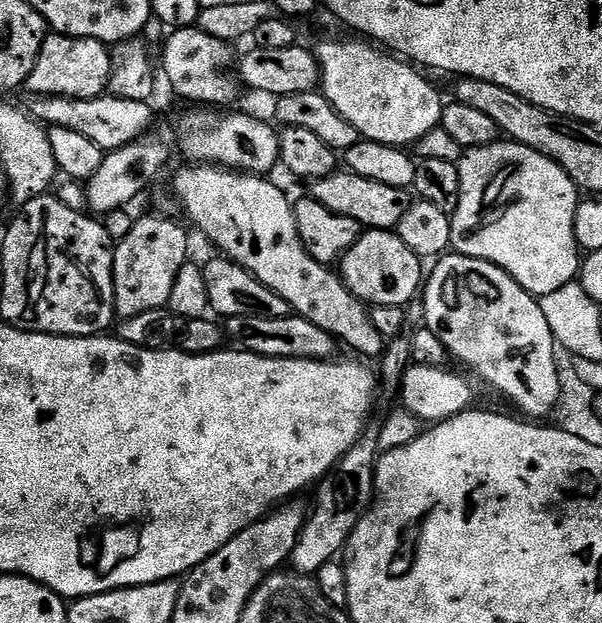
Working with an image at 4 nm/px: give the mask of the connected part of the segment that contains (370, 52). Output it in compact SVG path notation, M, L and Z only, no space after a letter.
M354 39L358 40L322 40L318 48L316 47L318 65L322 71L320 81L322 95L349 124L356 126L361 139L401 149L417 145L418 140L424 138L424 134L428 134L428 130L441 125L444 99L442 100L441 94L421 76L423 73L413 63L365 39Z

